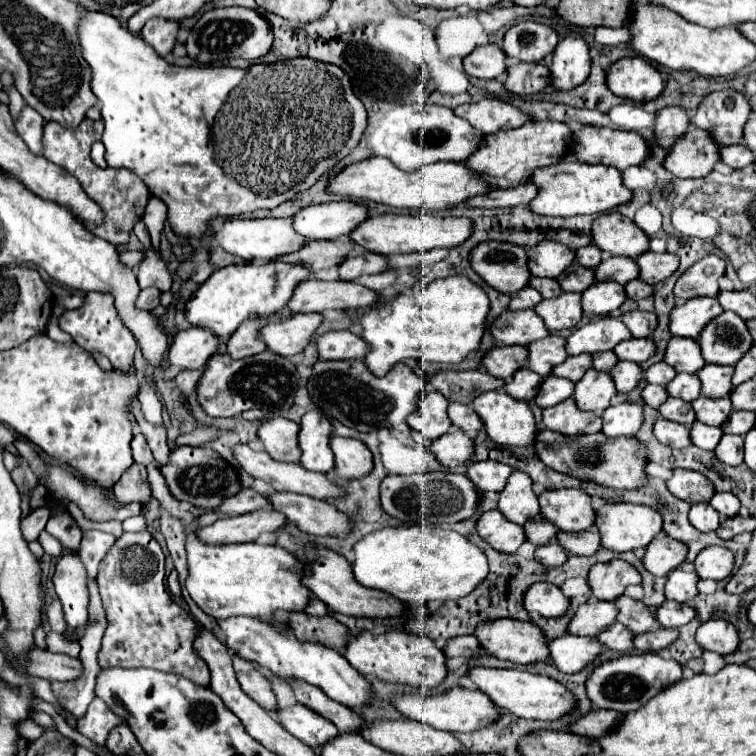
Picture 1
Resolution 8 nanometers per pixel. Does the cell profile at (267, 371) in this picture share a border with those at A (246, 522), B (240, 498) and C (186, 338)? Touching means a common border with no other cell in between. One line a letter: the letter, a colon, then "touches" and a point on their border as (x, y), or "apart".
A: apart
B: apart
C: touches (209, 359)

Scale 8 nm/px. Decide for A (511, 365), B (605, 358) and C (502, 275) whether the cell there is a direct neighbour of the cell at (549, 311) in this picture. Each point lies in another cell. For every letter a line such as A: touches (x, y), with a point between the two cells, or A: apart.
A: apart
B: apart
C: apart

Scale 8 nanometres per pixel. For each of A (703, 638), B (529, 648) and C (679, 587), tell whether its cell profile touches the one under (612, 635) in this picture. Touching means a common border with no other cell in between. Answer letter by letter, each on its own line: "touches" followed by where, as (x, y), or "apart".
A: apart
B: apart
C: apart

